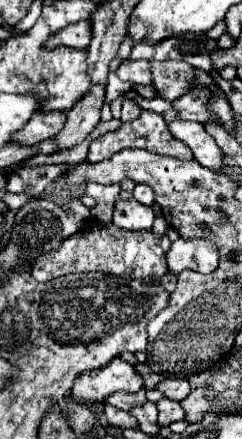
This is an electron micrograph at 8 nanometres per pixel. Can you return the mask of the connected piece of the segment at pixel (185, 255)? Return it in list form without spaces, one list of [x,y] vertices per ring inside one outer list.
[[[182,240],[172,242],[168,254],[168,272],[178,276],[182,270],[196,270],[210,274],[218,266],[218,250],[210,240]]]

